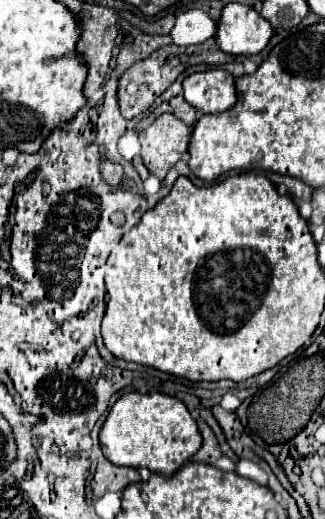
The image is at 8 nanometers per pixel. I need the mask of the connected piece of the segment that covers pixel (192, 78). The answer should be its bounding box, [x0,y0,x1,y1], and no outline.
[183,69,237,113]

